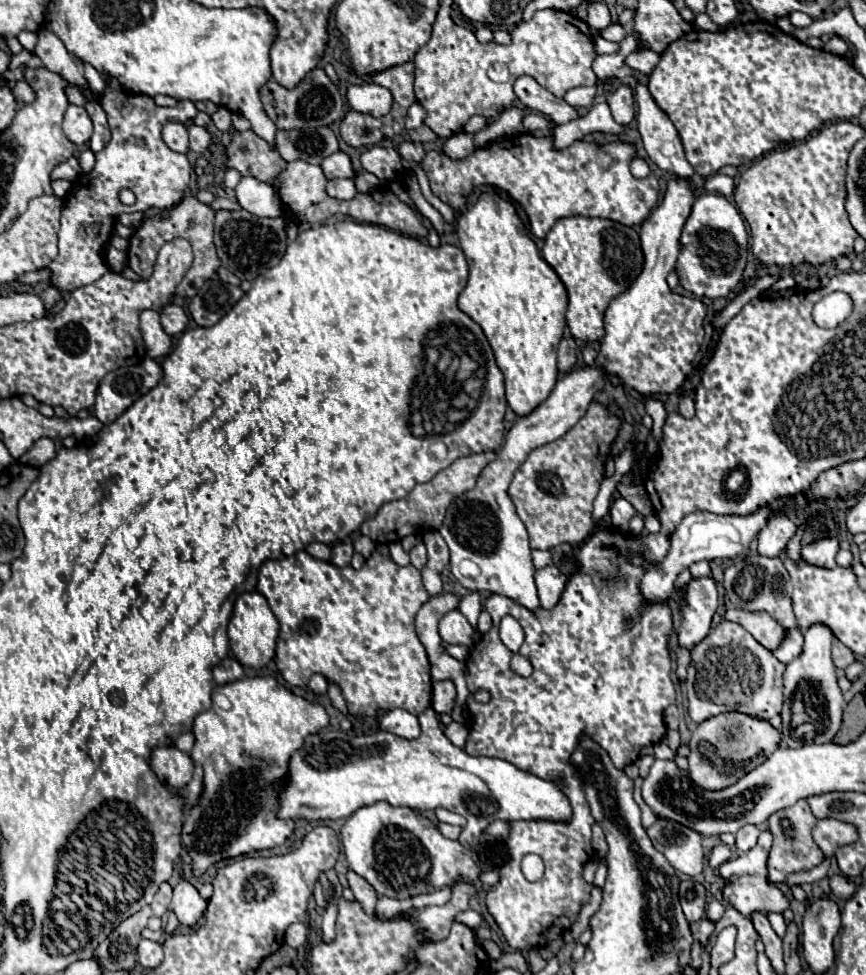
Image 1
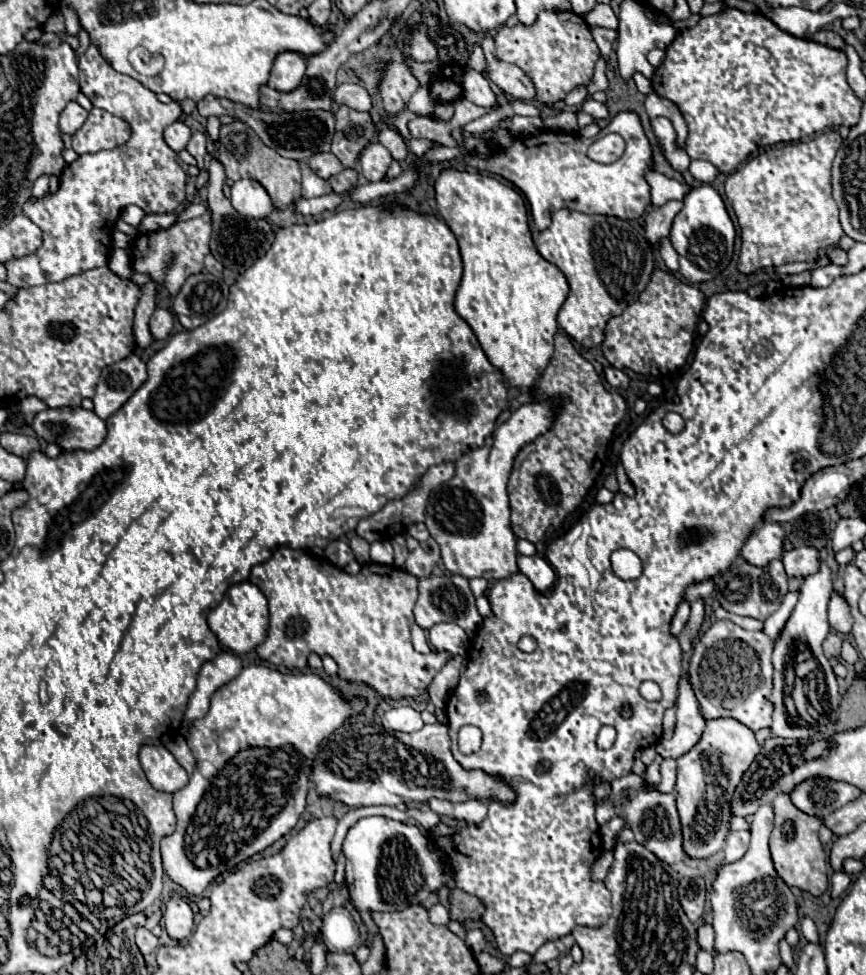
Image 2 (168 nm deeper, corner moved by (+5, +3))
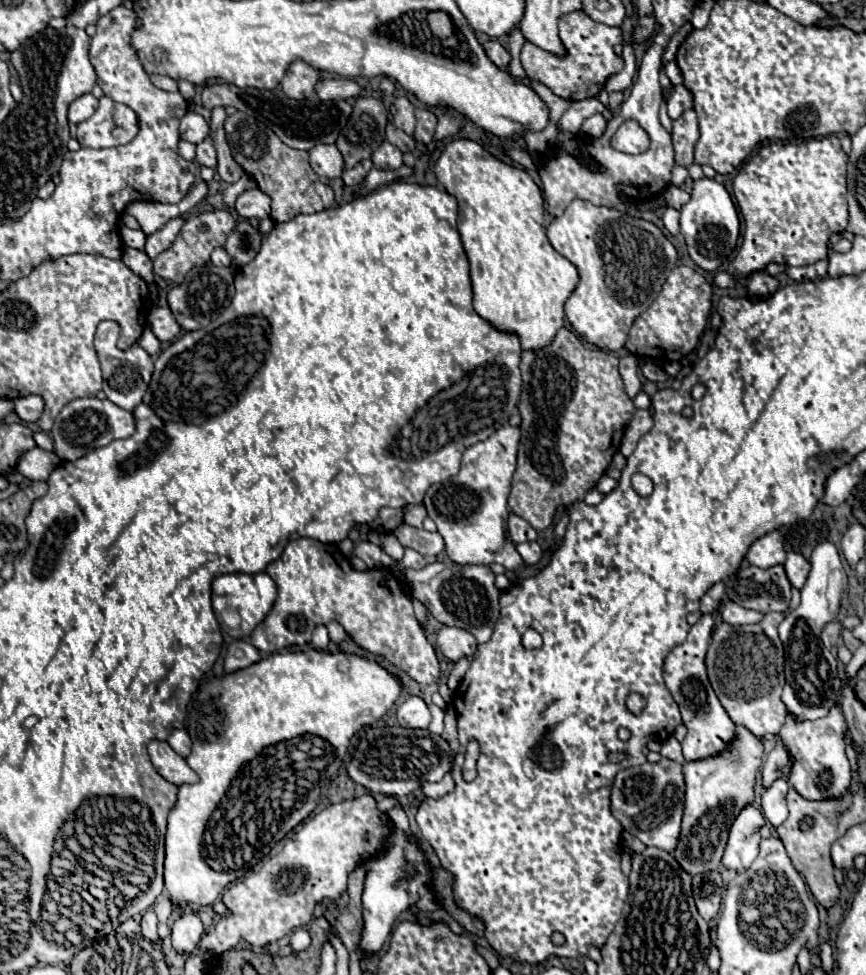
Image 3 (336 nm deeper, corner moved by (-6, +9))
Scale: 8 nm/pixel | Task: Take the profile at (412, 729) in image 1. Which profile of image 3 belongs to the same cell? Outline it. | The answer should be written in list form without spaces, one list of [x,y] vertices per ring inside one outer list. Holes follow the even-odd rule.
[[[410,696],[400,708],[398,708],[398,724],[404,728],[422,728],[426,730],[430,724],[430,710],[426,702],[418,696]]]

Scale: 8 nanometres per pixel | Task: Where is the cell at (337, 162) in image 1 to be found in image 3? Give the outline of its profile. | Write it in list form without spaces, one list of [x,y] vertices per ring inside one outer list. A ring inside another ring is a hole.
[[[318,144],[310,152],[310,164],[320,178],[340,178],[344,172],[344,158],[336,146]]]

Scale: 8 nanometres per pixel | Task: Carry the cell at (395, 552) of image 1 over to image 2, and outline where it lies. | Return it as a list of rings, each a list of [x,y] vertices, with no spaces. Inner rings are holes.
[[[429,538],[427,542],[421,542],[419,548],[415,548],[409,558],[407,558],[407,572],[413,576],[429,576],[433,572],[433,566],[439,562],[441,554],[439,554],[439,546],[433,538]]]

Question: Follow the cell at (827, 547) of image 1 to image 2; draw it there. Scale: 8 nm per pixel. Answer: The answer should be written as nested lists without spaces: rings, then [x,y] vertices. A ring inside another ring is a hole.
[[[811,546],[793,548],[785,552],[781,562],[789,578],[805,578],[819,570],[819,556],[817,556],[817,550]]]

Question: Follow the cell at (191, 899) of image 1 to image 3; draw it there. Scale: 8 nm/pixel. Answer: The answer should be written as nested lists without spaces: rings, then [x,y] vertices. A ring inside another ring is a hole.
[[[184,910],[172,924],[172,946],[180,954],[188,954],[198,946],[202,932],[204,928],[200,918],[192,910]]]

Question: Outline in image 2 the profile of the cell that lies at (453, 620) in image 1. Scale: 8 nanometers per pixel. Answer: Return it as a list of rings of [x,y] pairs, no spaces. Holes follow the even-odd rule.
[[[453,622],[437,624],[429,630],[429,644],[437,652],[451,652],[451,654],[465,654],[469,648],[469,638],[463,628]]]

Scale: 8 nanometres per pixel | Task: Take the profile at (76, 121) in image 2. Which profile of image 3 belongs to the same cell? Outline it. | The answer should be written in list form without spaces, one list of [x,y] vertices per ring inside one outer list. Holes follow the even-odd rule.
[[[84,94],[76,98],[68,108],[68,120],[74,124],[88,120],[96,112],[96,104],[98,104],[98,98],[94,98],[92,94]]]

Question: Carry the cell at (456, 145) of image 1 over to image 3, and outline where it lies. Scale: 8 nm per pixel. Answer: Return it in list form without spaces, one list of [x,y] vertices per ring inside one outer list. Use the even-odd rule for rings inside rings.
[[[396,98],[394,100],[394,108],[396,108],[396,116],[394,116],[394,124],[404,130],[406,134],[414,134],[414,126],[416,126],[416,118],[414,118],[414,106],[408,98]]]

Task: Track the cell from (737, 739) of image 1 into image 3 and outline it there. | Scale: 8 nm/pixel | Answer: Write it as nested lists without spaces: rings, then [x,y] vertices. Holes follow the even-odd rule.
[[[736,726],[736,738],[728,742],[726,750],[684,764],[686,780],[686,802],[684,802],[684,820],[678,848],[674,852],[676,860],[688,874],[700,874],[716,870],[722,862],[722,854],[728,842],[728,832],[734,818],[754,802],[754,778],[762,764],[764,746],[758,736],[748,728]]]

